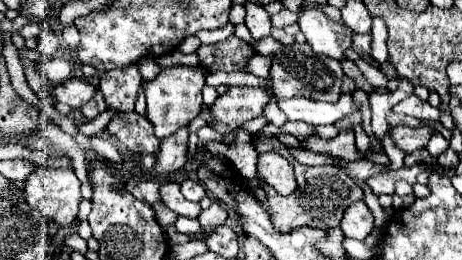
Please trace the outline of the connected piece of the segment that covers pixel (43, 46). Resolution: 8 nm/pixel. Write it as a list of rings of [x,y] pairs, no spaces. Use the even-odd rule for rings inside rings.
[[[45,27],[45,29],[39,33],[36,41],[36,49],[43,57],[53,57],[53,55],[55,55],[59,41],[57,41],[57,37],[55,37],[55,33],[53,33],[51,27]]]

